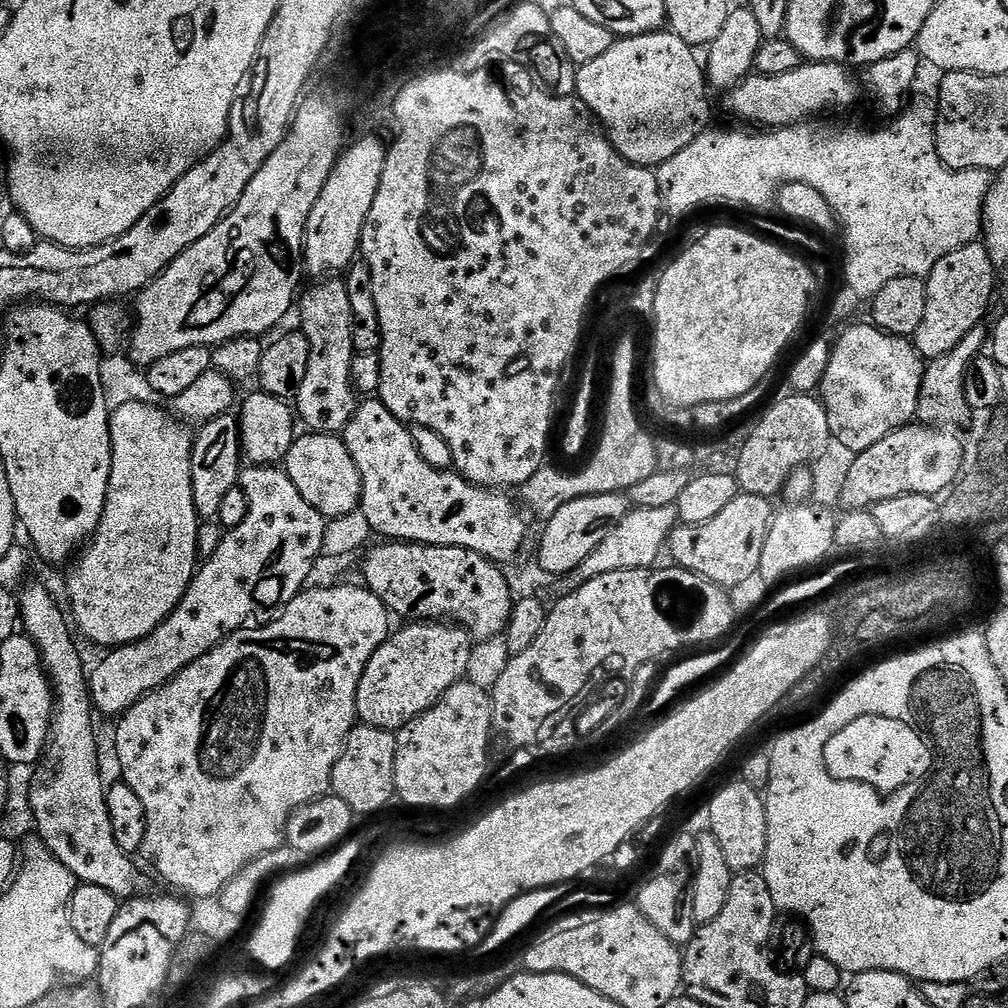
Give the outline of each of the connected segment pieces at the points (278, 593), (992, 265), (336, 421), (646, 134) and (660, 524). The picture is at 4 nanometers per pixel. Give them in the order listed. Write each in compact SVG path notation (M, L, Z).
M241 467L238 487L248 499L246 518L242 518L242 526L227 529L216 553L205 564L203 561L197 567L196 575L192 577L192 585L186 590L179 606L149 636L122 648L111 649L105 655L108 657L93 672L91 669L88 691L92 694L93 709L99 715L101 712L102 715L113 718L123 716L147 692L169 684L183 668L202 658L232 633L239 632L253 622L263 621L269 614L283 609L284 605L290 603L304 588L306 574L310 574L312 563L324 550L324 535L328 529L324 516L318 514L318 510L314 510L314 506L310 506L310 502L306 502L302 494L298 494L298 486L290 482L283 467Z
M983 243L967 244L954 254L946 254L926 278L926 310L914 337L917 352L925 361L954 350L970 330L981 327L984 315L992 304L996 292L997 264L990 258Z
M324 278L313 284L316 285L298 300L299 327L310 342L310 356L306 378L302 378L302 386L294 397L294 408L302 424L304 419L309 433L340 434L350 418L354 418L358 403L358 393L350 375L354 355L352 303L343 279Z
M661 30L616 38L604 54L577 67L575 95L591 110L603 135L616 148L616 153L631 164L655 169L662 162L674 158L678 150L690 146L690 142L694 142L697 134L709 123L710 88L706 83L706 68L701 57L699 60L692 52L695 52L693 45L682 42L682 38L670 30Z
M676 505L662 506L659 510L646 510L645 508L633 507L602 538L594 549L594 554L582 562L582 566L574 574L576 584L585 584L590 578L598 578L602 574L614 574L614 570L638 570L639 568L651 568L657 563L660 555L665 555L668 548L668 540L672 537L672 531L678 526L678 517L676 515Z

